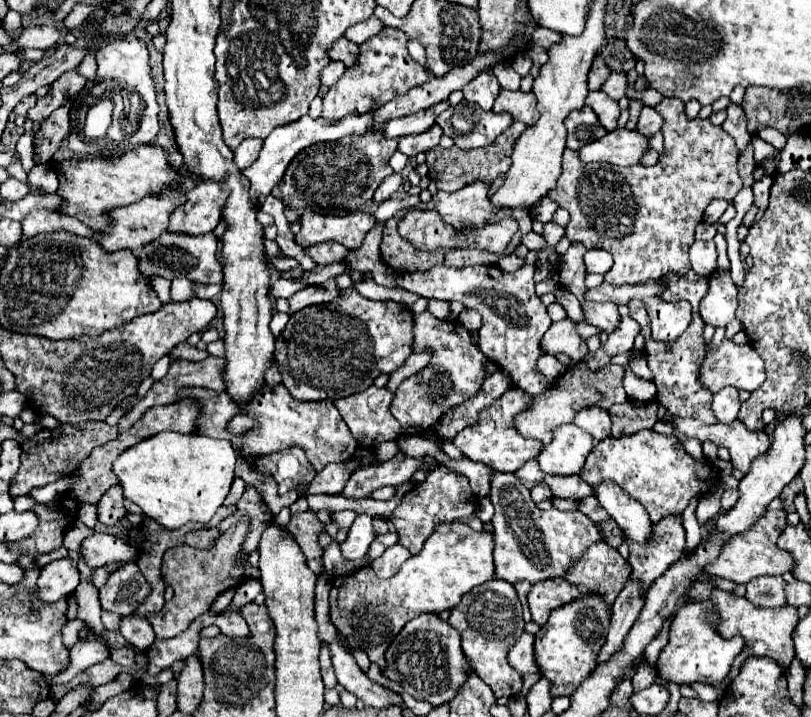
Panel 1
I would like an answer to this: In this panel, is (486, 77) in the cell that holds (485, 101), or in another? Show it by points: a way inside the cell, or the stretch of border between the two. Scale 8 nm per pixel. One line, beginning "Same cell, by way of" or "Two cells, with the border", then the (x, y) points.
Same cell, by way of (485, 89)

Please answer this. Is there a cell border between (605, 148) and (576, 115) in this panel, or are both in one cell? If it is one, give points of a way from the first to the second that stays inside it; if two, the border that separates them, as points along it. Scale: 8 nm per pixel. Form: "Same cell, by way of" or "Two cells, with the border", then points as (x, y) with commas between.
Two cells, with the border (577, 151), (579, 151), (579, 148), (581, 146), (600, 140), (601, 138), (605, 137), (605, 134), (608, 133)

